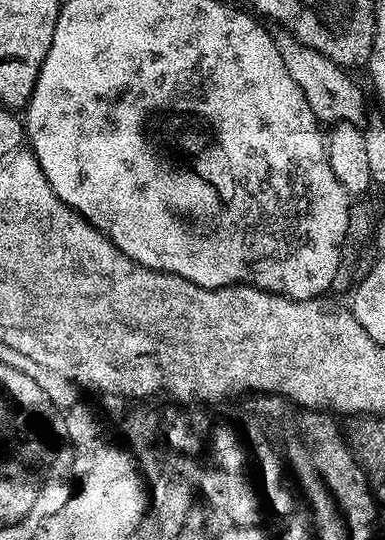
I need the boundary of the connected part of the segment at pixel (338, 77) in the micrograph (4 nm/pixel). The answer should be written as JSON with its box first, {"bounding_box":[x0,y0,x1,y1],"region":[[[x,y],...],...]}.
{"bounding_box":[274,32,368,127],"region":[[[275,32],[274,42],[276,51],[280,51],[280,59],[284,59],[284,67],[288,67],[288,75],[292,75],[292,79],[296,79],[297,85],[300,86],[300,91],[304,91],[304,99],[308,99],[308,107],[312,107],[312,115],[316,115],[319,123],[330,127],[337,125],[339,121],[358,125],[367,116],[368,108],[366,109],[362,89],[342,66],[320,55],[320,51],[300,43],[291,33]]]}

